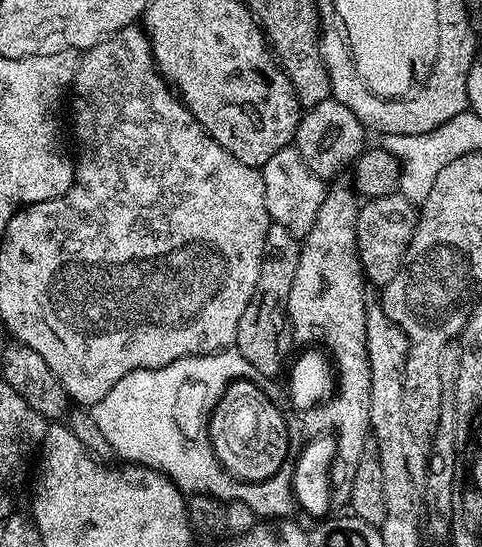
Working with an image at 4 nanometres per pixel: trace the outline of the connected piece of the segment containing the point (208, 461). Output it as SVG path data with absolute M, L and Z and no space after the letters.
M222 350L207 356L179 358L162 368L135 370L119 378L119 382L115 382L115 386L111 386L111 390L107 390L107 394L103 394L103 398L92 405L91 411L103 438L107 438L109 448L117 451L122 461L144 464L165 473L182 493L208 493L228 502L238 499L247 484L226 471L217 460L209 440L209 418L220 396L224 394L226 385L239 379L256 382L262 379L259 370L255 370L255 366L251 366L251 362L247 362L247 358L243 358L239 351Z

